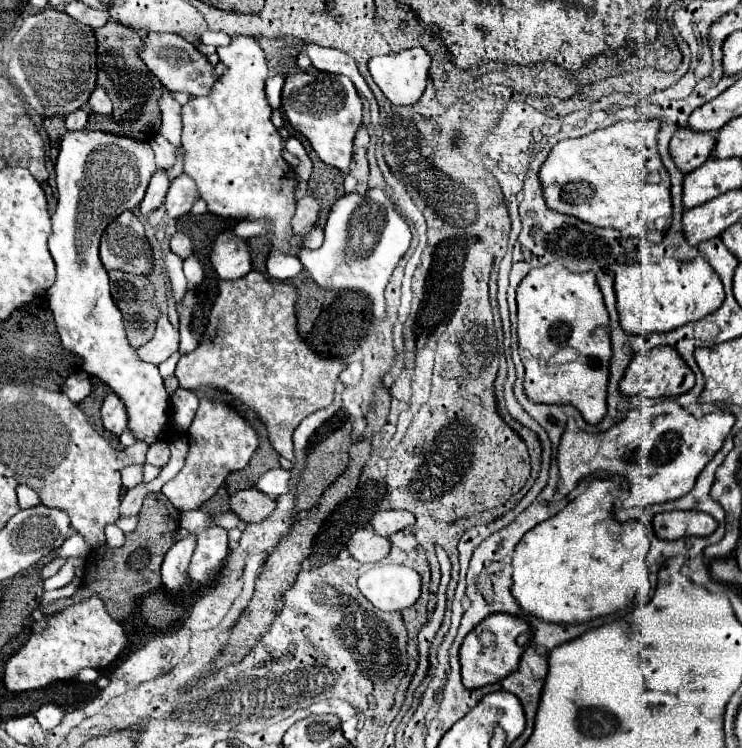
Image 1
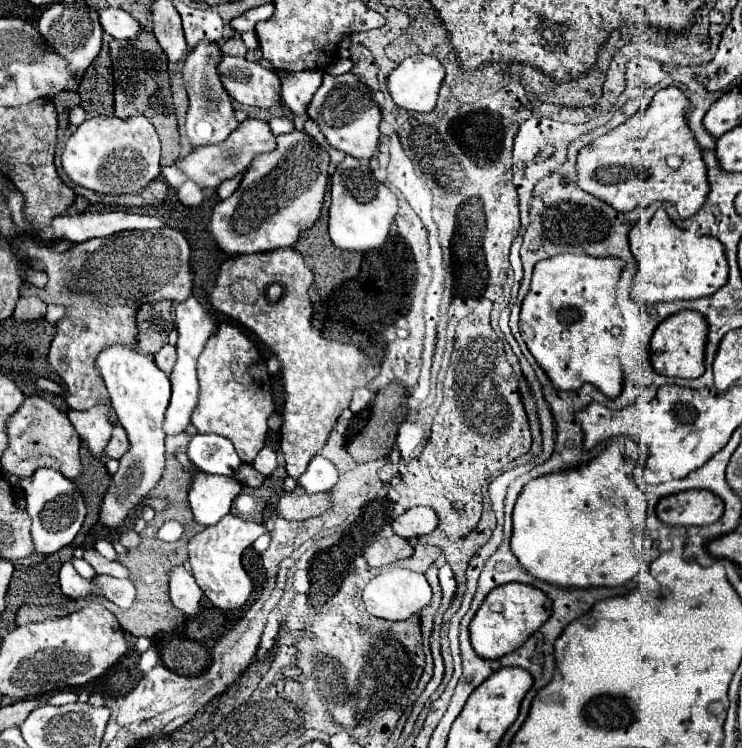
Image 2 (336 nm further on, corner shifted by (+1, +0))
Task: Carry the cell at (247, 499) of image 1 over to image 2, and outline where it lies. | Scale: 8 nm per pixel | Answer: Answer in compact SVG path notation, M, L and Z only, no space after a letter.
M296 488L290 494L284 494L278 504L276 512L280 518L286 520L306 520L310 516L320 516L330 508L328 494L306 494L302 488Z

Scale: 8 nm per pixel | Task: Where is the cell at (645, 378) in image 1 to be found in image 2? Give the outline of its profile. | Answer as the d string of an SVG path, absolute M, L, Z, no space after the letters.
M678 312L658 324L652 334L650 344L650 360L654 372L672 378L698 378L704 374L704 344L706 344L706 320L696 312Z

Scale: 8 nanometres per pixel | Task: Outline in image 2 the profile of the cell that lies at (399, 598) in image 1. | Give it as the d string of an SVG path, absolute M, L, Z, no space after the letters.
M388 568L386 572L374 576L362 590L362 600L368 612L374 614L376 618L394 620L394 622L410 618L412 614L422 610L430 602L430 598L432 598L432 588L424 578L424 574L418 574L406 568Z

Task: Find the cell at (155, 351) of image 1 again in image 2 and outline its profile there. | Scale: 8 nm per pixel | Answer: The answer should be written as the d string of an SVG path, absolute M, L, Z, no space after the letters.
M164 346L160 352L154 354L154 360L156 360L158 368L162 368L166 374L170 374L170 368L174 366L174 356L176 356L176 348L174 346Z

